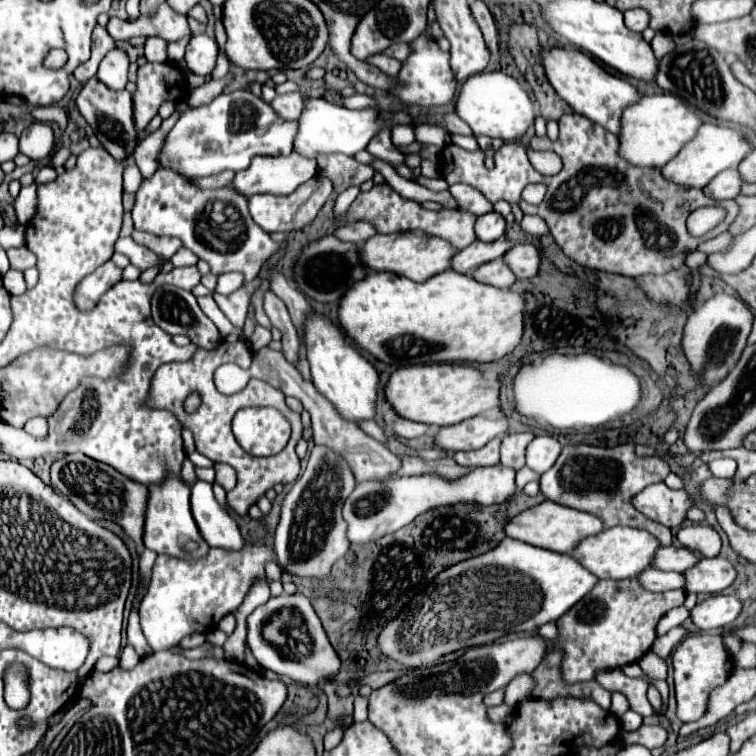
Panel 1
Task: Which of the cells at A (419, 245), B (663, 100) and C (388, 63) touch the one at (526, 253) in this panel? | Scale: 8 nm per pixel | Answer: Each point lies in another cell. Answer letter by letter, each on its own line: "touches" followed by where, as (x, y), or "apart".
A: apart
B: apart
C: apart

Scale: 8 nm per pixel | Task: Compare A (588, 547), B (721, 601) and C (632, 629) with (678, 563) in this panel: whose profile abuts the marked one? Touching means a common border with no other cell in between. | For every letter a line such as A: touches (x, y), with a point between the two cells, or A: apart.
A: touches (652, 556)
B: apart
C: apart

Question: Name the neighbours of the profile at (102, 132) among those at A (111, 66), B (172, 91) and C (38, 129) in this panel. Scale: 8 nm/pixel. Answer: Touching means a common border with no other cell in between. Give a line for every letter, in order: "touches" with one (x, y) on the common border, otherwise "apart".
A: touches (107, 85)
B: touches (132, 114)
C: apart

